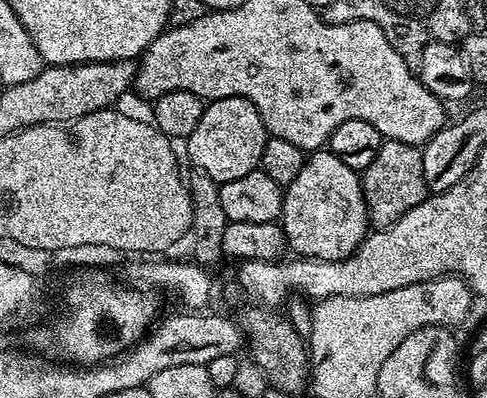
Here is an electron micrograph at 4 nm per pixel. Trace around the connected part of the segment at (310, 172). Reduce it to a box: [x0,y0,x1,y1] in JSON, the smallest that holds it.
[281,148,369,260]

